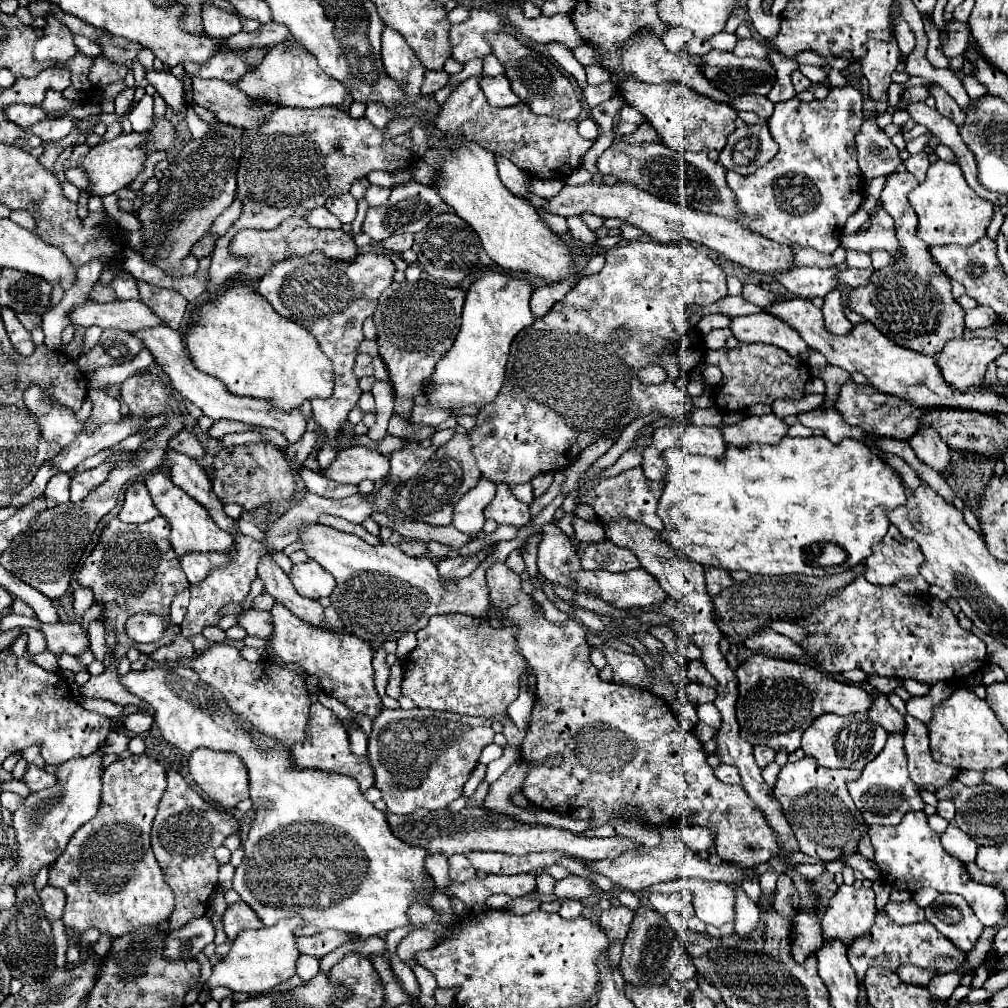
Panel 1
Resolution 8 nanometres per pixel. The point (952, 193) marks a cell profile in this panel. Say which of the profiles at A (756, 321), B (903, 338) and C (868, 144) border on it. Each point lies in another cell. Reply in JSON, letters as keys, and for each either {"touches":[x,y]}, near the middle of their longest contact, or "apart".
{"A":"apart","B":{"touches":[916,216]},"C":"apart"}

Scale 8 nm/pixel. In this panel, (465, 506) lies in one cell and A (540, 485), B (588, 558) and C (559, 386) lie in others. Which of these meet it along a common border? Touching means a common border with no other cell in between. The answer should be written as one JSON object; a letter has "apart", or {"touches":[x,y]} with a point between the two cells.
{"A":"apart","B":"apart","C":{"touches":[489,478]}}

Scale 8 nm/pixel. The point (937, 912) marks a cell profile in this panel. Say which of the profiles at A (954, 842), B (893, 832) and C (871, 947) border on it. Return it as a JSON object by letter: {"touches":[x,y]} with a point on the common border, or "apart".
{"A":"apart","B":{"touches":[967,903]},"C":{"touches":[945,936]}}

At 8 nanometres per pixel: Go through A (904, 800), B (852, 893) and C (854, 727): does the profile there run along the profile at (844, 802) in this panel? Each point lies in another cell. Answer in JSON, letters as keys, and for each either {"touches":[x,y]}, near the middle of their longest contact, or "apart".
{"A":{"touches":[853,800]},"B":"apart","C":{"touches":[830,767]}}

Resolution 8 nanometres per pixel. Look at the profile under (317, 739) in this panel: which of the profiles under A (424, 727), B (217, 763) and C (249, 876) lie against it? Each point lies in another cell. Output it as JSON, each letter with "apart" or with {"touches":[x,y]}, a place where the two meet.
{"A":{"touches":[372,769]},"B":"apart","C":{"touches":[326,771]}}

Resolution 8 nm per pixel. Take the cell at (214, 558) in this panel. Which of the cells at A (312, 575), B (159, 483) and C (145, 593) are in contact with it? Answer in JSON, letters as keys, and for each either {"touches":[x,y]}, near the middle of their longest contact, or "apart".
{"A":"apart","B":{"touches":[203,551]},"C":{"touches":[183,571]}}

